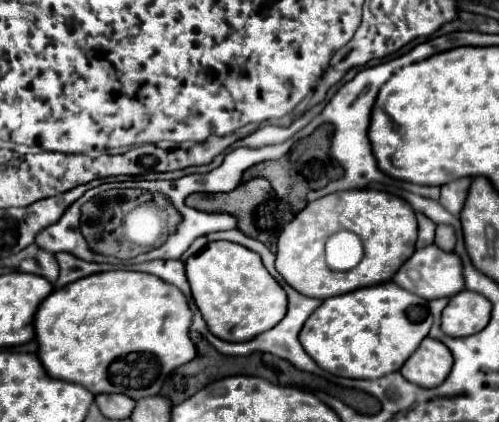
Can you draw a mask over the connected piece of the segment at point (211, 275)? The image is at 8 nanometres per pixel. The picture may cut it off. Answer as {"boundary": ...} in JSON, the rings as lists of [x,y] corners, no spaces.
{"boundary":[[[209,242],[185,262],[193,300],[211,334],[229,342],[245,342],[273,328],[287,312],[287,296],[265,270],[259,254],[233,242]]]}

